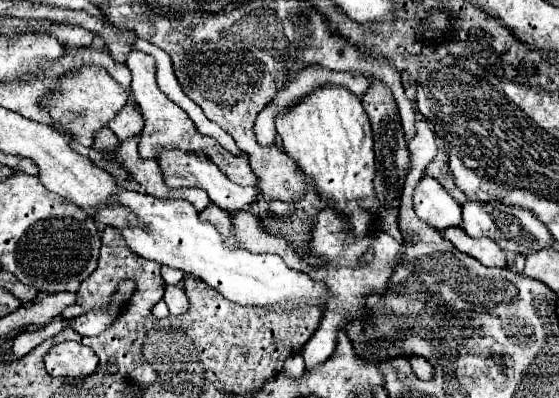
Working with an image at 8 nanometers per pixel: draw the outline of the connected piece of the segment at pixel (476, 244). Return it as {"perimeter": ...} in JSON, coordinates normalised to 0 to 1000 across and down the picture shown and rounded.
{"perimeter":[[[798,573],[794,598],[805,603],[823,633],[852,648],[866,668],[905,673],[905,633],[877,598],[841,598],[826,573]]]}

